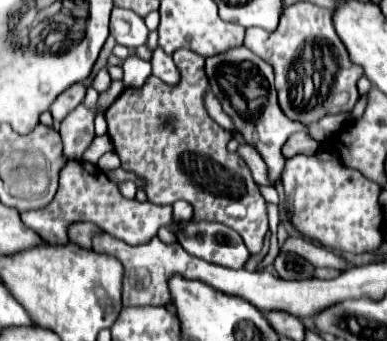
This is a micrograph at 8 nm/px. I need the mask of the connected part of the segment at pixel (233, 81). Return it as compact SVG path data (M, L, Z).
M237 47L227 53L205 59L205 71L213 95L219 99L223 111L233 119L237 133L247 143L251 143L251 147L255 147L259 155L263 155L263 161L267 163L267 171L269 171L267 179L271 185L275 185L281 179L287 161L281 153L283 143L291 133L309 131L309 127L303 123L295 123L287 119L287 115L283 115L273 85L273 69L255 53L251 53L247 47Z

